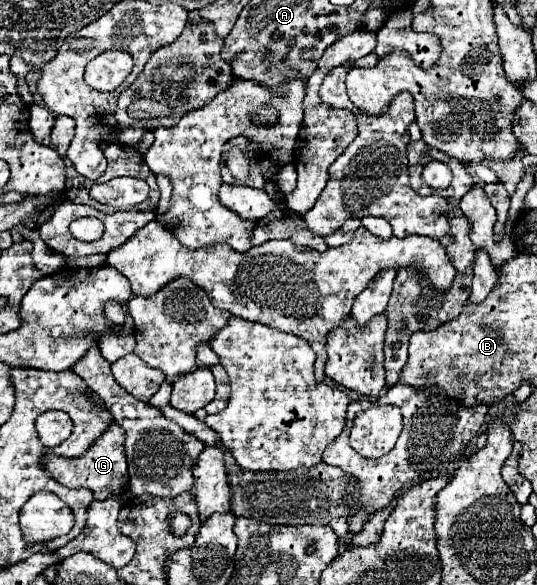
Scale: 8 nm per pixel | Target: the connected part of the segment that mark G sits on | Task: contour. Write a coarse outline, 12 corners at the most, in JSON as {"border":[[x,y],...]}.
{"border":[[118,423],[80,457],[50,455],[44,467],[94,499],[128,487],[126,431]]}

